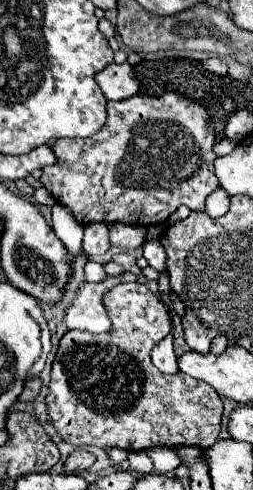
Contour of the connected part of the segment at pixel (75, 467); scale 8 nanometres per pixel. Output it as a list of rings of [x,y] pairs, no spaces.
[[[79,447],[79,449],[77,449],[75,453],[71,453],[69,459],[65,461],[65,469],[67,469],[67,473],[73,473],[73,471],[85,471],[85,469],[89,469],[93,463],[95,463],[95,455],[89,453],[87,449]]]

